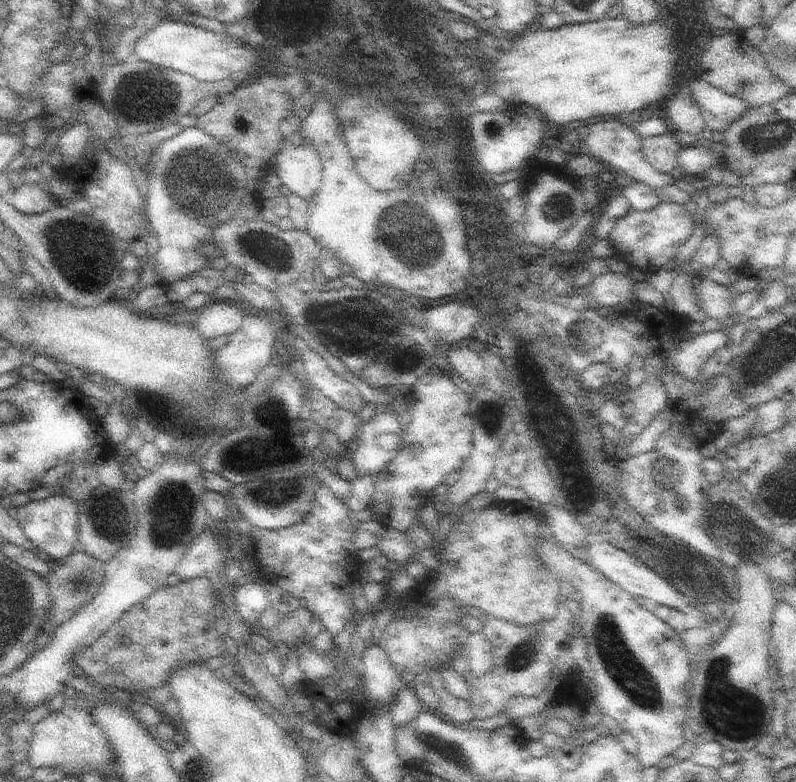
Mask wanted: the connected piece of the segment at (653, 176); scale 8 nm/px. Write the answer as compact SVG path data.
M614 119L602 120L602 122L596 122L588 127L590 128L590 134L584 141L585 147L591 156L603 162L607 168L624 174L632 178L633 181L648 184L654 189L666 188L670 184L675 184L675 179L670 174L659 172L646 162L641 150L641 139L631 127L628 128L627 125Z

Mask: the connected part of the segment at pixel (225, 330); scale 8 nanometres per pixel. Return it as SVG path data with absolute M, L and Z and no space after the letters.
M213 299L208 305L199 310L198 321L195 327L204 338L217 336L230 336L240 328L245 319L245 314L235 303Z

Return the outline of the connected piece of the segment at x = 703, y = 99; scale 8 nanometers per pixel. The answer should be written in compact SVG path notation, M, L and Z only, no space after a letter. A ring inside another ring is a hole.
M702 79L692 80L692 94L700 105L706 129L725 133L748 108L741 98L732 96Z

